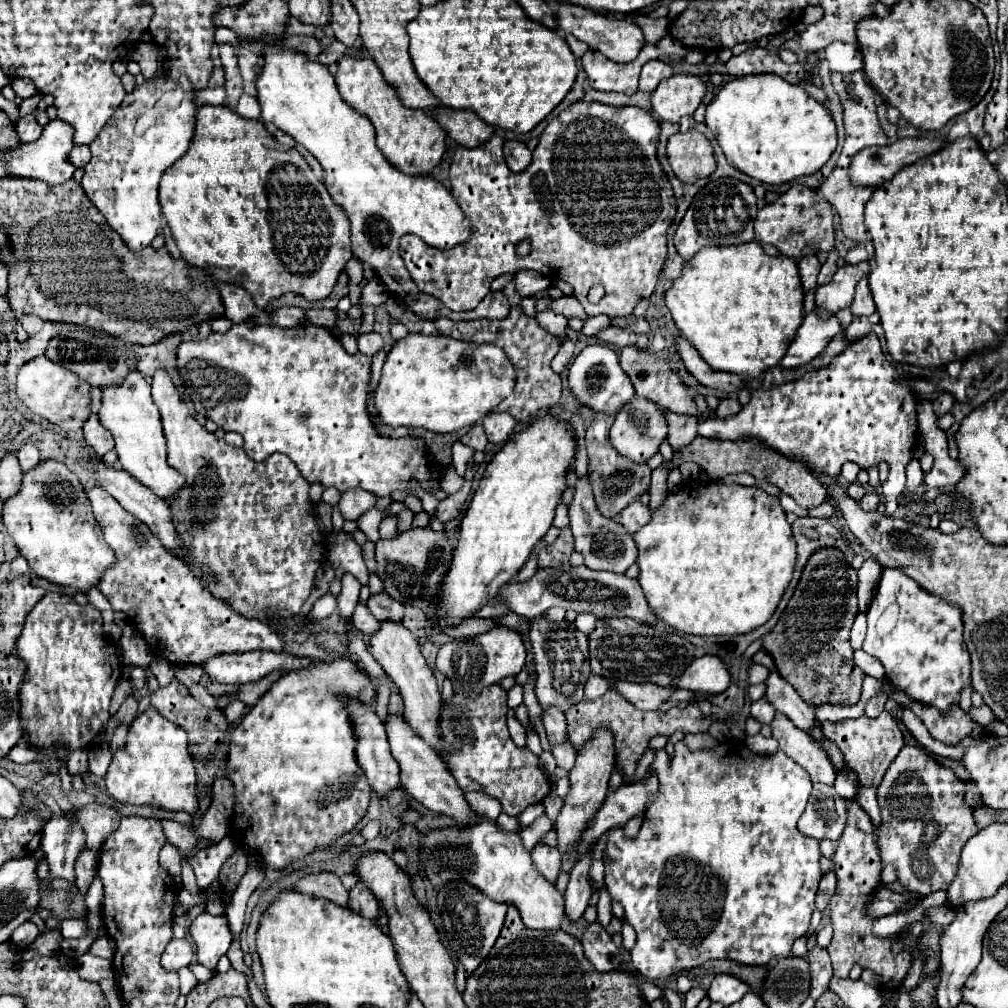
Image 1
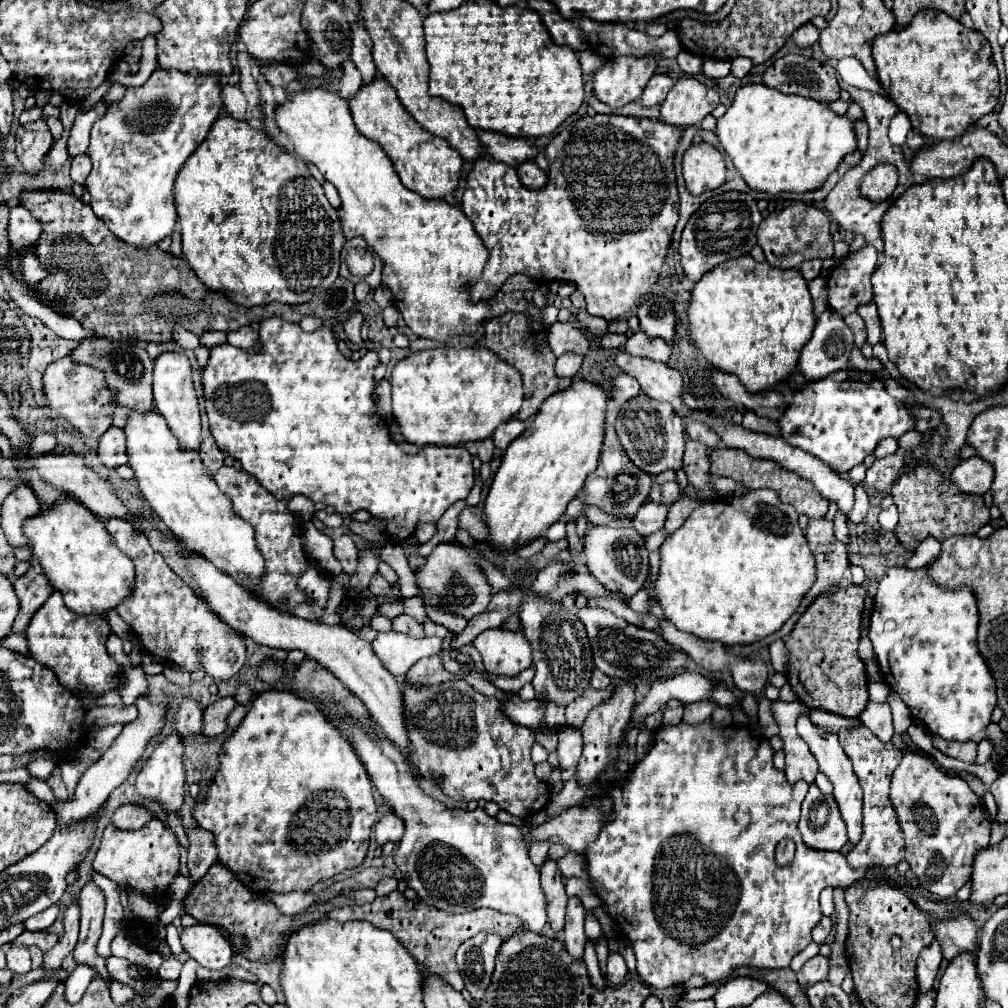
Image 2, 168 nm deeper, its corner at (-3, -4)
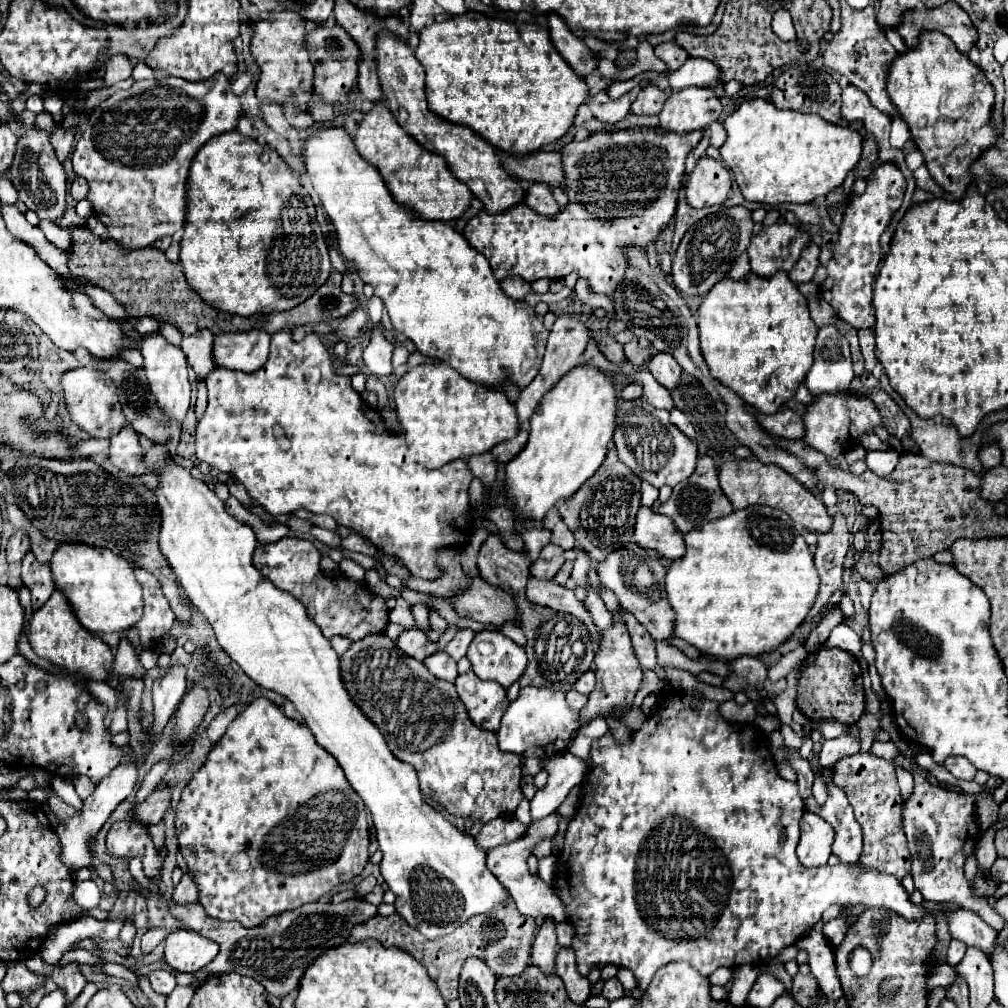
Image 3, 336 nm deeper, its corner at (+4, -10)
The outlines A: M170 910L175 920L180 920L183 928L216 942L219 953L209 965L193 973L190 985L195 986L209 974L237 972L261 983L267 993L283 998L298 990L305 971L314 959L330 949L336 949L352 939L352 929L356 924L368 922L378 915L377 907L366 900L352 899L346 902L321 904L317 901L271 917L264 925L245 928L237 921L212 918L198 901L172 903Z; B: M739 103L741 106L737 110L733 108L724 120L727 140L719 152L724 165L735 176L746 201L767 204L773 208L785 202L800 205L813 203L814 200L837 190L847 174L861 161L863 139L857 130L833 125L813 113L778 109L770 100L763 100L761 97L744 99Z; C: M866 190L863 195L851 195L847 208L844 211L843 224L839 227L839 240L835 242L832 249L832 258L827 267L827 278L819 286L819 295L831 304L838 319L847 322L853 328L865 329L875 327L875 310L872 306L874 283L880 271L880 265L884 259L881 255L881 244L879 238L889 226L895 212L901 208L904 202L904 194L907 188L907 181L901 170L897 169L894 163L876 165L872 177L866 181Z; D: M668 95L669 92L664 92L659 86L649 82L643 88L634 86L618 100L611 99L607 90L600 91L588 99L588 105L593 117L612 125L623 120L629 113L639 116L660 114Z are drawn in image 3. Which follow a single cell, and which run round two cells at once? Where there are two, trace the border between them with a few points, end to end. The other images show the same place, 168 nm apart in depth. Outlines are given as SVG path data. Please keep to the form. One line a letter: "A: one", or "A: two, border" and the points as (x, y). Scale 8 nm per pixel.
A: one
B: one
C: one
D: two, border (640, 87), (636, 98), (630, 105), (630, 112)

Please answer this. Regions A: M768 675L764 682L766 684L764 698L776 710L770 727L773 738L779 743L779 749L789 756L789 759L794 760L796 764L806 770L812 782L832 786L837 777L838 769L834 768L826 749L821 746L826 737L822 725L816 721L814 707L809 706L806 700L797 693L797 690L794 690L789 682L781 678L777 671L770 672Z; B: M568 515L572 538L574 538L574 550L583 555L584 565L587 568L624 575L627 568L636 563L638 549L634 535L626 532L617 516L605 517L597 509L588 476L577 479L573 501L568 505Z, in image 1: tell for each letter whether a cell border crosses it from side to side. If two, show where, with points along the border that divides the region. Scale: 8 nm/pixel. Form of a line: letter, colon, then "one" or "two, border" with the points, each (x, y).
A: two, border (776, 711), (780, 711), (796, 727), (803, 730), (820, 746)
B: one

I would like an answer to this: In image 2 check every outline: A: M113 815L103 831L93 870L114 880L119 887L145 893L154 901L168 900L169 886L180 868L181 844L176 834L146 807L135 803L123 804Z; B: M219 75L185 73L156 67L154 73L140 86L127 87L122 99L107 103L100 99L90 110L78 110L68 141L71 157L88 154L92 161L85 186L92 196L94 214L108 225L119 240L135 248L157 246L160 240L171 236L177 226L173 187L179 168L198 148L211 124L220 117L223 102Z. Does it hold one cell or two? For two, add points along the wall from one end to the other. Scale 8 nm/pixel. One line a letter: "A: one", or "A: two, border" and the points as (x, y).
A: two, border (153, 817), (140, 827), (131, 830), (115, 827), (110, 821)
B: two, border (109, 103), (103, 115), (90, 128), (85, 152)

